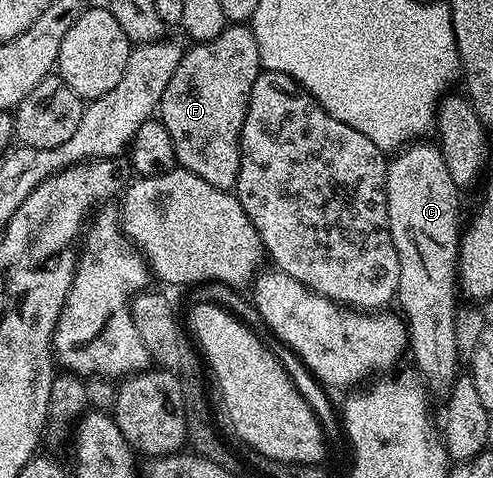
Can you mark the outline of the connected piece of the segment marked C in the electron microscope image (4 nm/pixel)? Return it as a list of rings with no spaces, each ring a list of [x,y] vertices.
[[[414,140],[401,147],[388,159],[385,168],[385,195],[387,196],[387,220],[395,252],[399,256],[399,284],[396,305],[407,327],[407,346],[413,350],[416,371],[427,383],[428,389],[448,391],[459,373],[457,361],[457,256],[461,249],[463,221],[461,222],[461,198],[459,187],[447,172],[447,160],[443,160],[441,147],[429,140]]]

